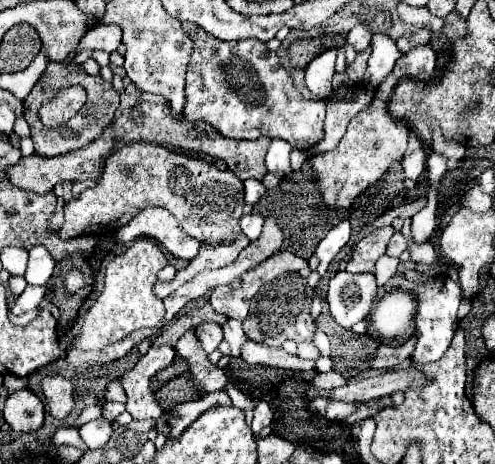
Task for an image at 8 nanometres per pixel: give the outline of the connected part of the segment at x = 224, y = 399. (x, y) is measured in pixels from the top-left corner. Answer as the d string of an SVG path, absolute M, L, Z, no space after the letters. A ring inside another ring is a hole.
M215 391L215 393L205 393L203 397L195 401L185 401L175 405L169 413L169 437L177 439L185 433L187 425L191 425L199 415L203 415L207 409L217 407L217 405L231 405L231 399L225 391Z

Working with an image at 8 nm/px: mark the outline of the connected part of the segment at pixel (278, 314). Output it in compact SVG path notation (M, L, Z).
M285 273L277 277L275 281L263 285L259 289L257 297L251 301L251 309L247 319L243 321L243 331L251 341L265 343L269 347L281 347L283 341L311 341L313 339L313 319L309 315L311 309L311 295L313 289L307 285L307 279L303 279L299 273Z

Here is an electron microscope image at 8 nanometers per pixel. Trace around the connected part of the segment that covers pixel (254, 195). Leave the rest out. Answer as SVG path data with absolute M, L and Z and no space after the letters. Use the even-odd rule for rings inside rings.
M257 179L245 181L245 203L255 205L261 199L263 193L265 193L265 185L261 181L257 181Z

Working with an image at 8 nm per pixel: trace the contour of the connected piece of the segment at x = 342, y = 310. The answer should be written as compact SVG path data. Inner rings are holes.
M339 271L329 281L327 303L335 321L345 329L351 329L357 321L363 321L371 313L371 305L375 299L375 275L351 275L347 271Z

